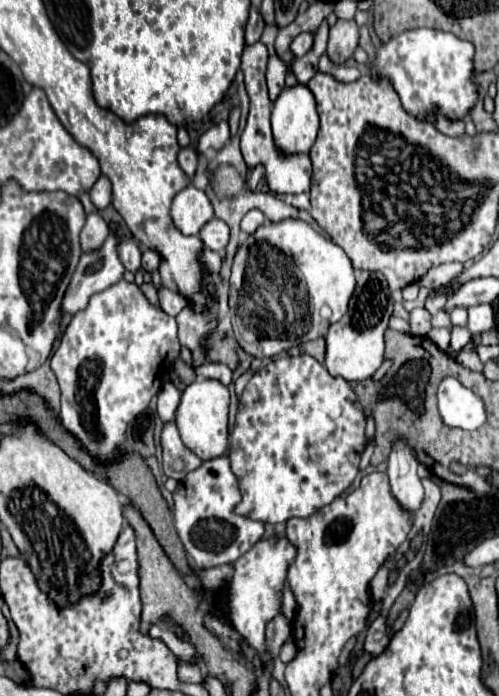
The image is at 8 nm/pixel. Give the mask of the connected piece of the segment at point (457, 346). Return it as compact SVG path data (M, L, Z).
M452 327L450 347L446 349L446 351L448 351L448 355L456 357L456 355L458 355L458 351L460 351L464 345L468 345L468 341L470 341L470 331L468 331L468 329L462 329L462 327Z

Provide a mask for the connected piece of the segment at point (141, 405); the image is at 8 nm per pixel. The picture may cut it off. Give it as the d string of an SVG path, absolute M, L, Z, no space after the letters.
M122 279L122 283L116 283L114 287L108 287L106 291L102 291L98 295L92 295L88 307L84 311L78 311L72 317L70 325L66 327L66 333L62 335L62 341L60 341L58 351L50 359L50 365L52 365L52 371L58 377L58 385L60 385L60 393L62 393L62 399L60 399L60 421L62 421L62 427L72 437L76 437L76 441L80 443L80 447L94 459L96 465L114 465L120 459L124 459L124 455L128 455L128 445L126 445L126 429L128 429L128 423L134 417L138 417L139 414L143 413L150 405L150 399L162 389L162 383L168 377L168 371L170 371L172 363L178 359L178 355L180 355L180 343L178 343L178 337L176 337L176 319L170 317L170 315L166 315L162 309L152 307L148 303L148 299L144 297L144 293L134 283L126 283L124 279Z

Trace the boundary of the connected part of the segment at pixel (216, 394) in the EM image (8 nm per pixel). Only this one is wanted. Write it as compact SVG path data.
M204 379L194 381L182 391L182 401L176 411L176 427L184 445L196 453L202 461L210 461L216 457L224 457L228 449L228 407L230 393L220 381Z

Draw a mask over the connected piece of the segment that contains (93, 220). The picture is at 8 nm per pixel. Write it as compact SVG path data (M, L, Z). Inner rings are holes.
M90 213L86 217L86 225L80 233L80 243L82 243L82 251L94 251L98 247L102 247L104 239L110 235L110 229L106 225L106 221L98 215L98 213Z

